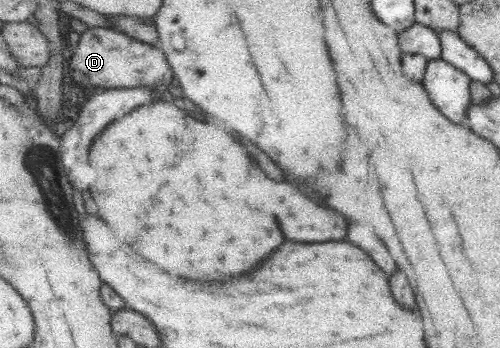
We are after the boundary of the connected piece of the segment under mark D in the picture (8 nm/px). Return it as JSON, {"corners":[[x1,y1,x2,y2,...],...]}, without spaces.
{"corners":[[89,27,68,57,68,73,76,83,102,88,152,88,162,91,170,85,172,70,156,45,142,43,112,28]]}

